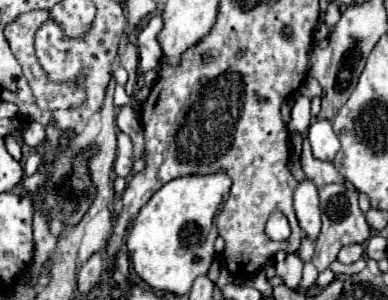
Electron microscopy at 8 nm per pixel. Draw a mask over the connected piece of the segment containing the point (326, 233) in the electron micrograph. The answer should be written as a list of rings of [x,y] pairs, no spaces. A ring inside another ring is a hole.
[[[325,184],[319,190],[319,200],[321,200],[321,232],[315,240],[315,256],[313,256],[313,264],[319,272],[327,270],[335,260],[337,254],[343,246],[347,244],[363,244],[365,240],[369,240],[371,236],[371,228],[365,220],[365,214],[361,212],[359,204],[357,204],[357,194],[347,190],[345,184]]]

